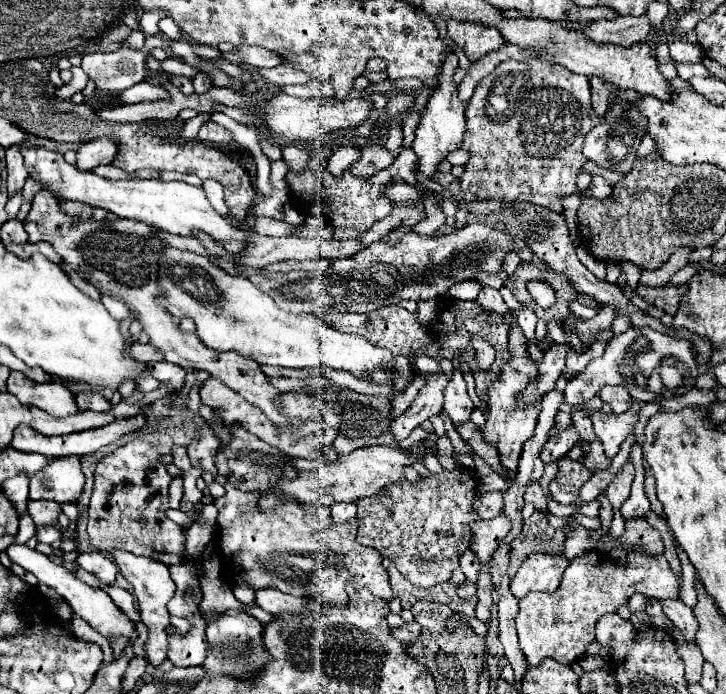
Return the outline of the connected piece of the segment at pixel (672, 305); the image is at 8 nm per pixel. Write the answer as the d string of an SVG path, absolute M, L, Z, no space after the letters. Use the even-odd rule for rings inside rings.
M687 284L683 286L661 286L661 288L645 288L645 286L637 286L637 294L643 296L645 300L649 300L653 306L663 308L667 314L677 314L679 308L679 300L685 294Z

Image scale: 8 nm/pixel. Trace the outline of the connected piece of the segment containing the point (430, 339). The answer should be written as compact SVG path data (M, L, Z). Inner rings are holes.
M453 302L449 304L447 308L439 310L439 316L433 320L433 324L429 326L429 330L421 328L415 314L407 312L403 306L385 306L381 310L375 310L375 312L369 312L369 314L341 314L341 312L331 312L331 314L325 314L321 316L329 326L333 326L335 330L339 332L347 332L347 334L359 334L363 338L367 338L369 342L373 342L375 346L381 346L381 348L387 348L393 352L393 356L399 356L399 354L415 354L415 356L421 356L421 354L427 354L435 360L439 358L453 358L459 350L463 350L463 362L469 364L469 368L473 370L473 376L475 376L475 382L477 382L477 394L483 402L487 402L487 388L489 384L497 378L497 372L501 372L501 366L509 360L509 352L507 352L507 330L509 330L509 322L489 322L489 324L479 324L475 320L475 316L483 312L483 308L479 308L475 302ZM473 336L479 336L483 340L487 340L495 352L497 352L497 358L491 366L489 372L483 372L479 370L479 366L475 364L474 349L471 345L471 339Z

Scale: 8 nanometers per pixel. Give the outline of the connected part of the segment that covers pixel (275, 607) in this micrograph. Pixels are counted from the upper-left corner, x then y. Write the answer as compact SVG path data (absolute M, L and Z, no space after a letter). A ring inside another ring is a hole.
M259 588L255 590L255 602L259 608L271 614L279 612L305 612L305 600L297 596L283 594L281 590L275 588Z

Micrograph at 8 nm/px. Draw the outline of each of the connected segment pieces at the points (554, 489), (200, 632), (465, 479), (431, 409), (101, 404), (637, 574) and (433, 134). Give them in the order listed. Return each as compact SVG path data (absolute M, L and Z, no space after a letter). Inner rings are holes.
M563 458L559 462L559 472L555 480L549 484L551 496L559 504L575 506L579 502L579 490L589 478L591 478L591 470L587 470L579 460Z
M197 616L193 630L179 638L179 636L171 636L169 634L169 652L167 658L175 664L175 666L199 666L205 662L207 656L207 640L205 640L205 622Z
M457 466L455 470L443 468L441 472L427 476L421 476L419 482L401 480L401 484L389 484L389 488L383 488L377 492L377 496L369 496L365 500L357 500L357 522L359 532L357 540L363 546L377 548L385 558L393 562L393 566L405 576L412 584L423 588L430 588L448 582L453 570L459 568L459 558L465 550L469 550L471 540L471 524L479 520L477 510L473 508L475 496L477 496L477 484L479 478L475 476L475 470Z
M443 372L431 374L427 378L427 382L419 390L415 402L391 426L391 432L397 440L407 438L413 428L421 426L431 416L441 414L441 410L443 410L443 390L445 390L447 382L449 382L449 378Z
M81 392L77 398L77 406L79 410L95 410L95 412L105 412L111 408L109 400L99 394L99 392Z
M591 550L575 560L569 562L563 580L555 592L531 592L519 602L519 614L517 614L517 632L519 632L519 644L521 650L531 666L541 664L545 658L553 658L559 664L571 664L579 660L585 654L585 648L595 642L595 624L605 612L617 612L623 602L627 602L635 592L641 592L643 596L659 598L659 600L673 600L679 598L681 590L681 574L669 570L667 560L663 556L647 558L641 554L627 554L627 568L619 568L613 560L605 560L605 554Z
M449 50L445 56L445 62L443 62L443 72L439 74L439 86L435 88L435 94L429 98L425 114L415 130L413 152L419 158L419 172L429 178L433 178L437 174L437 168L447 158L447 154L459 148L459 144L463 140L463 132L465 132L465 110L457 98L457 84L453 82L455 68L457 68L457 58Z

